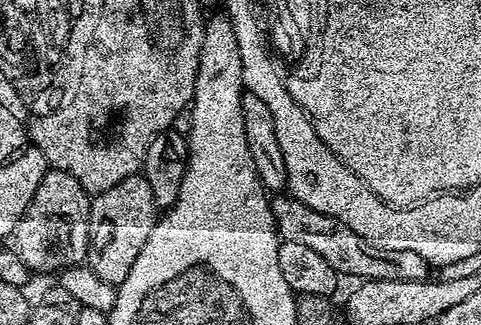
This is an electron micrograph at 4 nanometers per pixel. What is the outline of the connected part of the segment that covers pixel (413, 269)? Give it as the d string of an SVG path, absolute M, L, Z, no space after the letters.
M288 194L273 195L270 203L272 217L276 223L276 231L280 239L298 242L310 250L315 250L321 258L326 258L326 262L330 262L330 266L334 266L334 270L341 277L360 276L356 278L361 281L397 280L398 282L418 282L419 280L429 279L430 265L428 260L422 258L422 254L414 254L414 250L385 250L373 246L371 242L366 242L366 238L354 234L354 230L350 230L350 226L342 226L342 222L338 222L338 218L330 218L330 214L318 214L318 210L310 210L310 206L306 206L306 202L293 200L291 195Z

